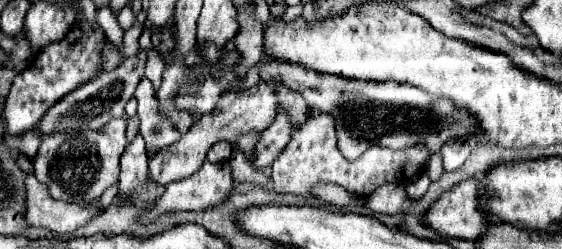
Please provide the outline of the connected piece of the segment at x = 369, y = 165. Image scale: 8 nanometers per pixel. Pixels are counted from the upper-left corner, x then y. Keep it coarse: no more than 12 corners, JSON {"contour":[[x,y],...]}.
{"contour":[[308,116],[272,164],[269,190],[316,198],[334,182],[370,196],[406,186],[426,144],[346,162],[334,120]]}

